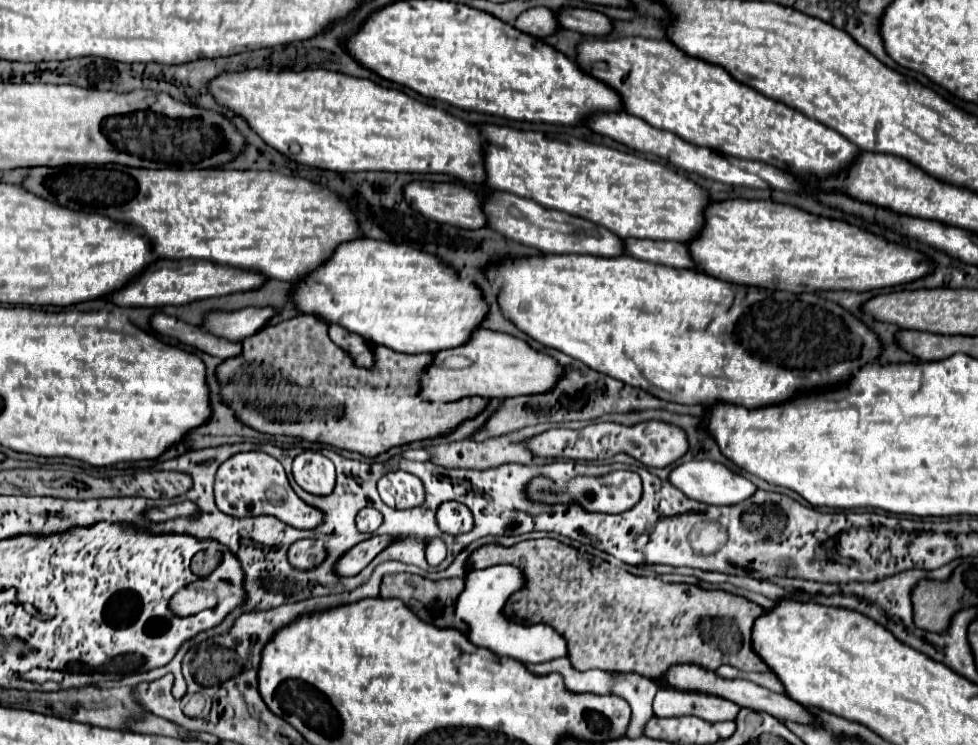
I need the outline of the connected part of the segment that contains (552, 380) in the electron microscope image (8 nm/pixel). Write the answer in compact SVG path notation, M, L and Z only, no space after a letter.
M477 329L469 343L437 353L437 359L449 355L465 355L473 361L467 369L441 369L429 367L421 377L419 397L425 401L459 401L463 397L519 397L519 395L541 395L553 391L559 379L565 375L561 363L547 353L535 351L527 341L517 339L509 333L491 329Z

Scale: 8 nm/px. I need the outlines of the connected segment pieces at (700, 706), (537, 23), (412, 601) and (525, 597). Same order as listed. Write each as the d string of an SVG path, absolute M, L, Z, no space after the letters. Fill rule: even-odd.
M659 689L653 701L653 713L657 717L673 717L673 715L697 715L709 723L717 721L733 721L739 713L739 705L713 697L713 695L699 695L699 693L679 693Z
M535 7L535 9L527 9L523 11L515 23L513 23L519 31L533 35L533 37L547 37L551 35L555 29L559 29L559 23L555 21L553 11L549 11L547 7Z
M399 573L399 575L385 575L381 581L381 597L397 597L401 599L419 619L435 625L435 627L453 627L461 633L467 633L467 625L459 621L455 615L455 603L457 597L461 595L461 589L465 587L463 579L441 579L441 581L431 581L421 575L411 575L411 573Z
M555 539L521 541L513 547L487 543L475 549L467 559L467 569L487 569L493 565L513 565L519 567L525 575L523 589L515 591L507 601L507 617L521 625L551 625L567 641L567 655L571 667L577 671L601 669L639 673L649 679L661 677L675 663L697 663L711 671L723 663L741 671L769 671L769 667L751 647L751 629L755 619L763 615L763 609L745 597L725 591L705 591L687 583L663 583L659 577L637 577L621 567L609 565L599 557L581 553L575 547L563 545ZM635 609L641 609L637 611L637 629L639 625L645 625L645 637L639 637L639 633L635 637Z

